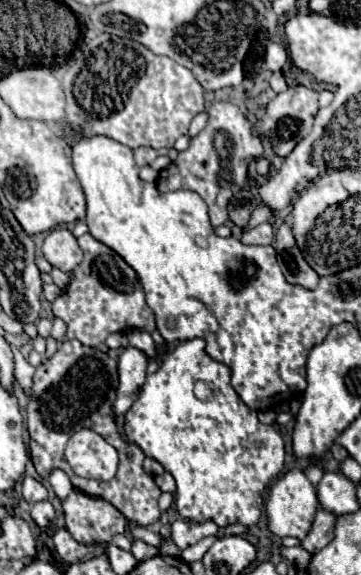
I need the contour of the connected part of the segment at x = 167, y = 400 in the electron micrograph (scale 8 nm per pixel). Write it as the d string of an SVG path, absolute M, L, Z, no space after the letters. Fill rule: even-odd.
M204 339L182 341L174 351L166 353L160 369L146 377L140 397L126 413L126 435L130 441L142 447L142 451L154 457L176 481L176 507L178 513L190 521L212 519L220 527L242 523L254 527L262 515L264 489L284 467L284 441L272 425L258 421L256 411L244 405L238 393L230 385L230 367L212 359L206 353ZM196 381L210 381L218 387L218 401L198 401L192 393Z

